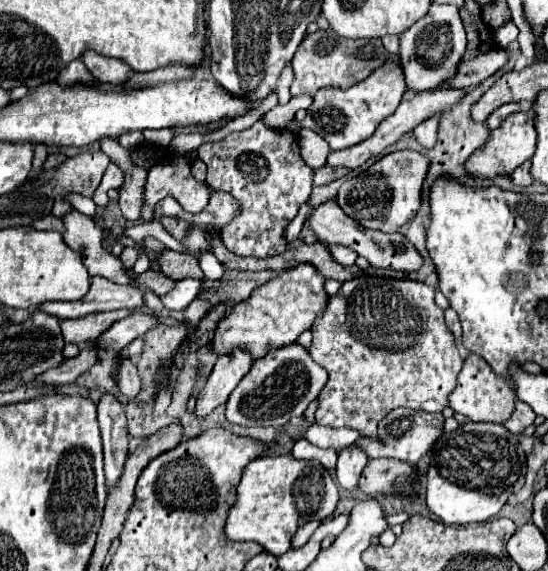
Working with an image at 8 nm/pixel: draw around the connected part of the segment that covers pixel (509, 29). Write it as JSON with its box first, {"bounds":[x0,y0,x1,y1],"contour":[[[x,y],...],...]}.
{"bounds":[494,21,518,49],"contour":[[[512,21],[506,23],[504,27],[500,27],[498,31],[494,31],[494,41],[502,49],[508,47],[512,41],[516,41],[516,37],[518,37],[518,29],[516,29],[516,25]]]}

